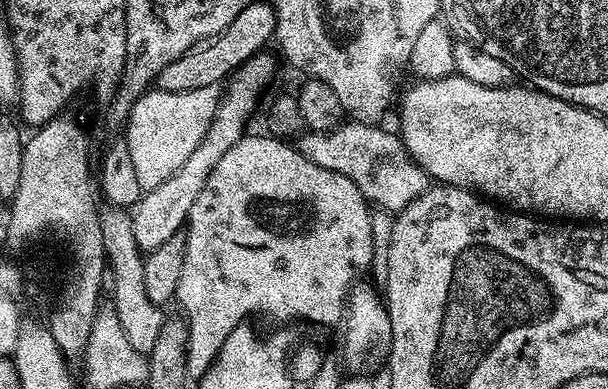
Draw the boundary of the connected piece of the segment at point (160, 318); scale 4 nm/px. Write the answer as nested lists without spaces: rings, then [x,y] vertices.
[[[105,206],[100,212],[100,224],[104,238],[104,258],[110,268],[113,303],[111,306],[122,325],[122,333],[126,333],[130,345],[134,345],[134,349],[138,349],[141,353],[148,353],[154,349],[154,341],[157,340],[158,333],[161,332],[166,320],[166,311],[164,307],[154,305],[150,297],[146,297],[146,284],[142,274],[145,254],[134,241],[131,214],[122,207]]]

